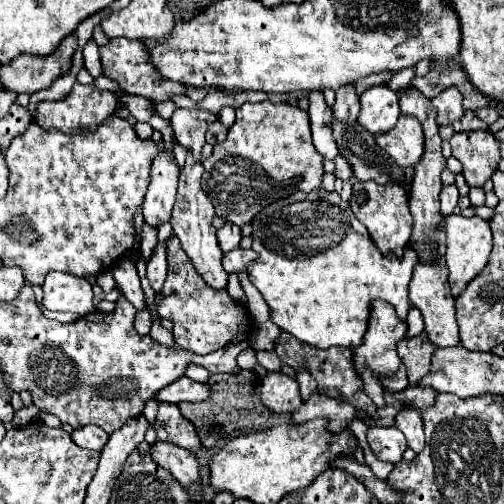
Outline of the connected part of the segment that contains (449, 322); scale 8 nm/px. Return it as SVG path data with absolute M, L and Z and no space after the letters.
M444 227L436 233L436 243L438 243L438 255L440 261L438 265L422 265L418 263L414 267L414 275L410 281L410 301L416 309L420 309L424 317L424 331L434 347L454 347L460 343L458 335L458 323L456 323L456 307L454 307L454 297L450 293L448 285L448 273L444 267L444 249L446 249L446 231Z

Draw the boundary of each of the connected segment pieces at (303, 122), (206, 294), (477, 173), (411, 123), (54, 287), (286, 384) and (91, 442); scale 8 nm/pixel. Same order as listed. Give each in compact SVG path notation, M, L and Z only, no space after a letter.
M244 103L236 109L236 121L224 143L214 145L208 159L202 159L202 189L214 211L224 221L244 227L270 203L292 193L320 187L324 157L312 145L308 113L290 103Z
M172 235L168 241L168 277L162 293L156 295L156 309L162 319L170 319L174 323L172 335L176 343L196 355L218 351L236 335L250 333L252 327L252 319L248 317L246 307L234 301L228 289L210 289L210 285L194 269L192 261L186 257L176 235Z
M488 129L472 133L454 133L450 139L452 155L462 163L464 177L470 187L482 187L500 163L500 145Z
M400 115L390 133L378 135L376 143L402 167L416 167L424 155L424 133L414 117Z
M52 271L46 275L42 291L42 305L50 311L72 311L80 317L94 311L92 283L84 277Z
M268 373L262 379L262 403L274 413L294 413L300 409L302 399L298 381L284 373Z
M86 425L82 429L76 429L72 433L72 441L82 447L82 449L90 449L90 451L102 451L106 441L108 441L108 433L98 427L98 425Z

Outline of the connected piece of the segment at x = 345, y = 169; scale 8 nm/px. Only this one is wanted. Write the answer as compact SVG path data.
M338 155L336 159L334 159L334 163L336 163L336 177L340 177L342 181L348 181L348 179L352 179L352 165L342 157L342 155Z

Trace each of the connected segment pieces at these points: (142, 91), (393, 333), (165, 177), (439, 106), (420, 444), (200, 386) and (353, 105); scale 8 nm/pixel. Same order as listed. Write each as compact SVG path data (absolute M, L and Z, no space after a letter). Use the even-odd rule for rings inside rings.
M124 37L110 39L110 43L100 47L100 59L102 59L102 75L114 79L120 85L120 89L126 89L128 93L142 95L152 103L170 101L172 95L186 95L184 83L170 81L160 75L160 71L154 67L150 59L150 49L142 41L130 41Z
M370 317L370 329L366 331L366 337L362 341L362 345L358 345L354 349L354 367L356 373L362 375L364 369L370 369L374 373L374 377L388 377L390 373L394 373L400 367L400 357L396 353L396 343L404 337L408 325L404 321L400 321L400 317Z
M162 157L154 159L152 165L152 179L144 197L144 221L146 225L158 229L162 223L170 221L170 211L176 201L176 185L178 185L178 167L172 157Z
M454 87L444 89L440 95L432 99L432 109L436 111L436 123L438 125L450 125L458 121L464 115L462 107L462 93Z
M404 409L396 415L396 423L394 423L408 441L408 447L414 449L416 453L420 453L424 449L424 423L420 417L420 411L410 411Z
M180 377L178 381L174 381L172 385L168 385L166 389L162 389L162 393L158 393L158 401L166 401L166 403L182 403L182 401L204 401L212 395L212 387L208 383L198 383L190 377Z
M354 87L338 89L336 103L334 103L332 111L334 111L334 117L340 123L356 123L358 113L360 113L360 101L358 101L358 95L356 95Z

